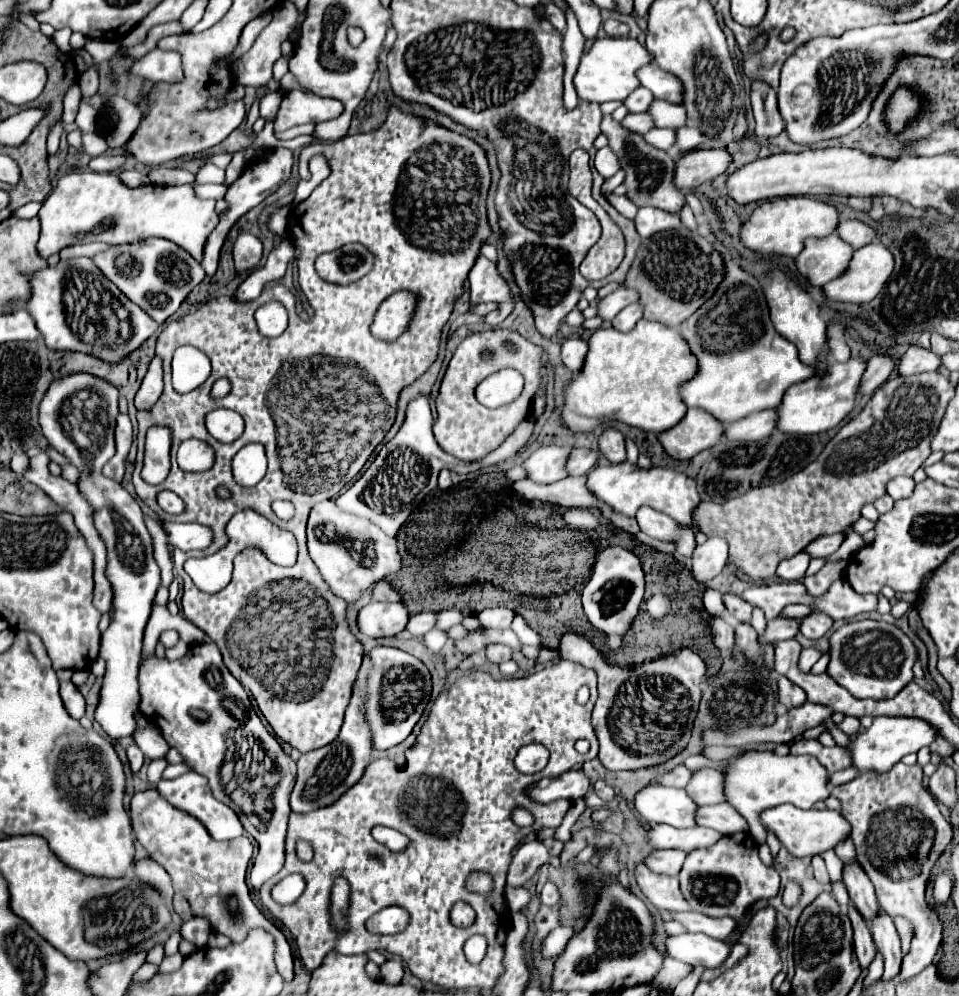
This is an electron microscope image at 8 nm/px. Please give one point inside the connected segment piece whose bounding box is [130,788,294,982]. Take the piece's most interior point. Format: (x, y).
(208, 876)

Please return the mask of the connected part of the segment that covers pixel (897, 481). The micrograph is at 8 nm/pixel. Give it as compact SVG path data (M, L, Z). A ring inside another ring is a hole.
M894 478L888 482L886 486L886 492L894 498L894 500L902 500L902 498L908 498L912 492L914 492L914 480L912 478Z

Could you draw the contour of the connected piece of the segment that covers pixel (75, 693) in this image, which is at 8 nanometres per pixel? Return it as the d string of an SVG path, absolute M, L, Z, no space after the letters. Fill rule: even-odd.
M60 682L60 696L64 700L68 714L80 720L84 716L84 696L80 694L80 690L72 682Z

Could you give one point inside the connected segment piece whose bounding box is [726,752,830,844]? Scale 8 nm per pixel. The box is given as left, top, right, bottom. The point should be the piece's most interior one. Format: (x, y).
(757, 781)

